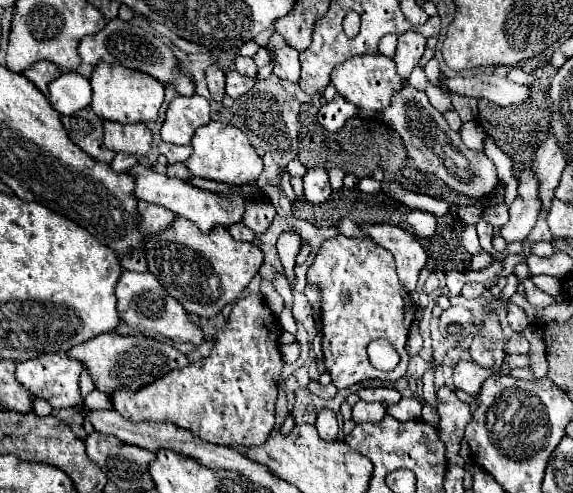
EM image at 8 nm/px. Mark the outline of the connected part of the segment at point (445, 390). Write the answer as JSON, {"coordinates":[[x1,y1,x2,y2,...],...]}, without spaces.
{"coordinates":[[447,385,437,389,437,409,441,415,439,437,445,441,447,460,463,467,465,460,460,456,460,443,465,425,471,419,471,409]]}

